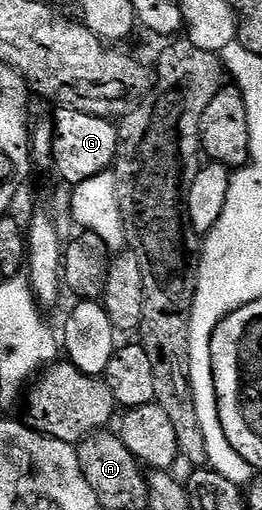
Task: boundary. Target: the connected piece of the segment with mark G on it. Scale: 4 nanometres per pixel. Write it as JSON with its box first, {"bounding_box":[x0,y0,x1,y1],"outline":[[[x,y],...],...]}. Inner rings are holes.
{"bounding_box":[51,108,118,184],"outline":[[[61,108],[58,111],[53,128],[51,163],[52,169],[57,169],[57,178],[62,183],[76,184],[106,173],[117,160],[118,127],[110,119],[88,114],[85,110]]]}

